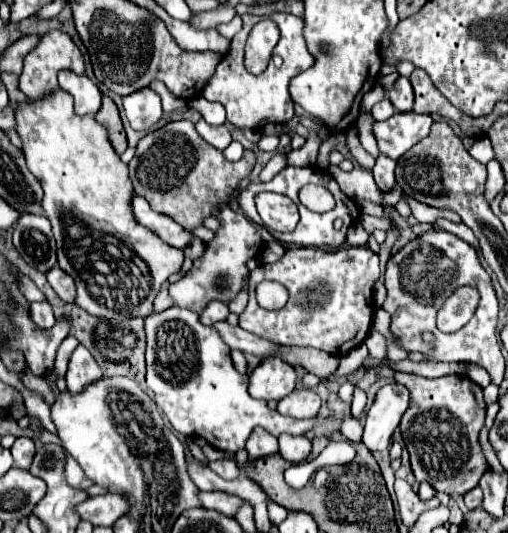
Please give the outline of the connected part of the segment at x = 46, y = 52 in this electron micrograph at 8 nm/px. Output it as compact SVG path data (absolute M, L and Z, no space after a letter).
M49 29L37 43L37 47L25 57L25 69L19 77L19 89L29 97L29 99L39 99L41 95L47 95L55 91L57 85L57 73L61 69L71 69L77 75L83 75L85 63L79 47L71 41L71 37L59 29Z

